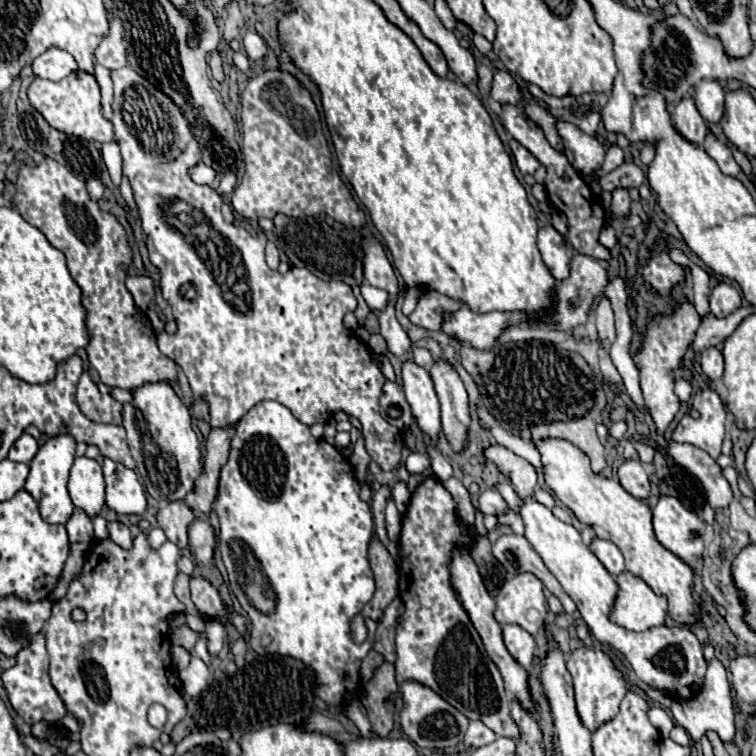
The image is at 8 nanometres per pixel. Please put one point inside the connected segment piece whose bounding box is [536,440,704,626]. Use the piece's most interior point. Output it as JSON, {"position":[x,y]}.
{"position":[601,502]}

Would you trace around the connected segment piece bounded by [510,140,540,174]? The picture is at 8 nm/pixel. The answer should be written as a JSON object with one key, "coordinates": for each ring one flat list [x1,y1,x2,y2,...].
{"coordinates":[[510,140,510,148,512,148,512,154,514,154,516,166,520,168,522,174,534,174,540,168,540,162,522,144,518,144,516,140]]}

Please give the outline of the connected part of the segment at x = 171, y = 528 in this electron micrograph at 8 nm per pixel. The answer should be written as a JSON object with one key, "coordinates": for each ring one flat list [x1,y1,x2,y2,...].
{"coordinates":[[170,502,158,510,158,526,180,550,186,550,188,546,188,526,194,518,196,514,184,502]]}

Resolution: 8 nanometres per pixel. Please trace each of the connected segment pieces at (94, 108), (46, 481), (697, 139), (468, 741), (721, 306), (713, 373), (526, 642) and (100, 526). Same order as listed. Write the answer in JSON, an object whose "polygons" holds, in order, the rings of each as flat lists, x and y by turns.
{"polygons":[[[76,70,76,74,60,82,36,78,28,88,28,98,30,98,30,104,42,112,48,124,60,132,96,140,96,142,110,142,114,138,112,124,102,116,102,110,100,110,100,86,94,74]],[[68,434,48,438,40,446,38,454,34,456,34,460,30,464,30,474,28,474,24,490,28,490,32,494,32,498,36,498,40,516,48,524,66,524,70,520,70,516,74,514,74,504,72,504,68,488,66,488,68,474,70,474,70,468,72,468,72,462,74,462,74,448,76,448,76,442]],[[682,98,676,108,674,108,674,126,676,130,690,142,702,146,704,142,704,136,706,136,706,122,704,118,700,116,696,104,694,104,694,98]],[[476,720,476,722,470,722,470,726,468,726,468,732,464,736,464,746,480,748,480,746,490,744,494,738,496,738,496,734,490,728,486,728,480,720]],[[721,282,710,292,710,310,716,318,726,318,734,310,742,306,740,293,734,290,730,284]],[[708,348,704,350,704,354,700,354,700,366,704,370,704,374,714,382,714,380,720,380,722,378,722,372,724,372,724,358,722,358,722,352,718,348]],[[516,624,502,626,502,636,504,636,504,644,506,644,508,652,512,654,512,658,516,658,516,662,520,666,528,668,534,658,534,650,536,650,534,638]],[[96,516,96,518,94,518,94,538,96,538,96,540,110,538,110,532,108,532,108,522,106,522,102,516]]]}

